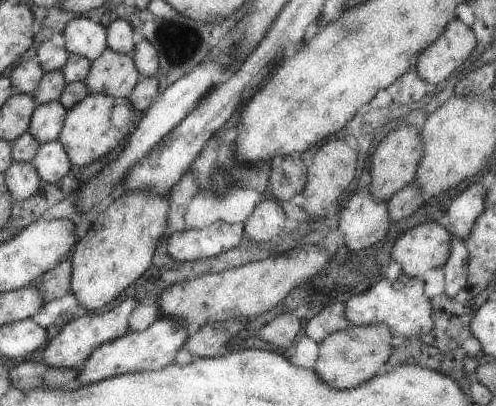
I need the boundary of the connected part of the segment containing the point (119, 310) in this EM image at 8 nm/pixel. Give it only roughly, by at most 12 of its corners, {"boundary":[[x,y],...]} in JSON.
{"boundary":[[139,305],[69,317],[45,343],[42,362],[74,368],[127,333]]}

